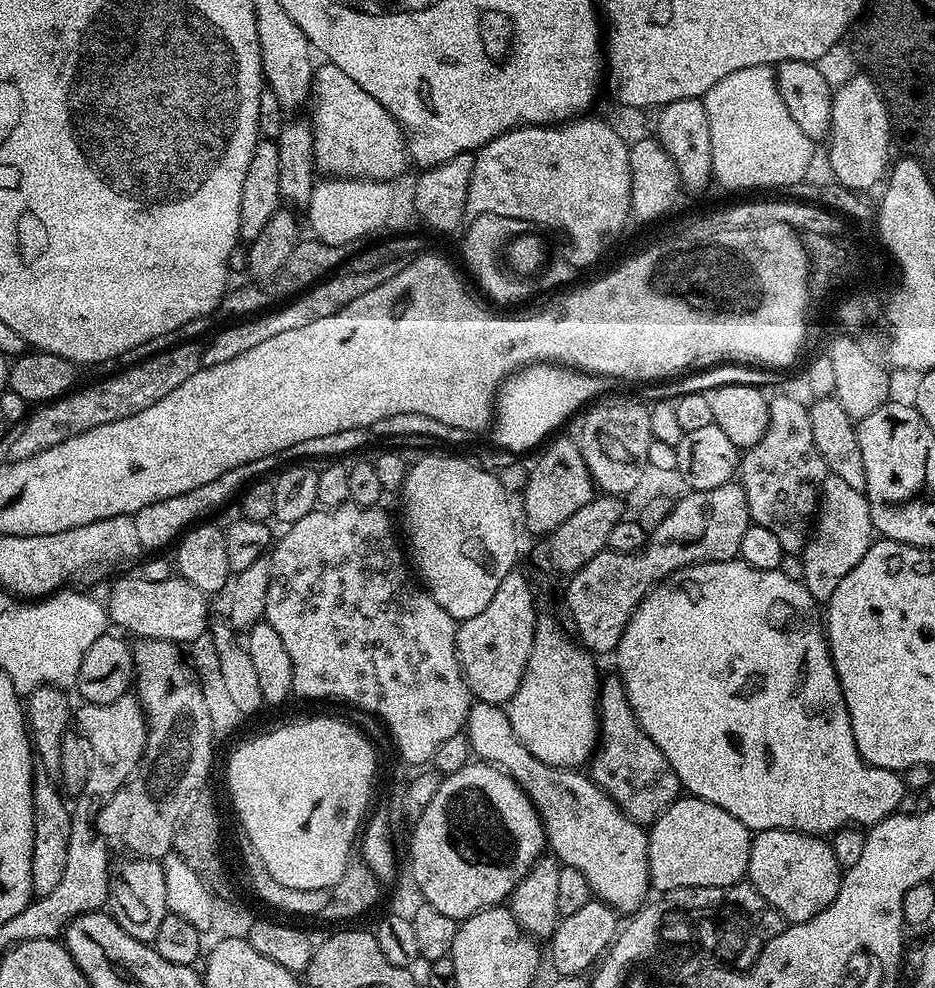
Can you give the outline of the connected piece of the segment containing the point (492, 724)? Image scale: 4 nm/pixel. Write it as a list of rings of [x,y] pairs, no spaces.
[[[476,702],[468,711],[466,735],[472,755],[477,761],[494,764],[501,768],[507,776],[514,778],[518,786],[528,797],[544,823],[544,839],[551,855],[566,868],[582,870],[586,882],[590,882],[590,890],[595,899],[608,904],[620,914],[631,914],[645,903],[644,895],[650,892],[648,882],[648,833],[639,824],[635,824],[624,811],[597,786],[591,775],[571,768],[555,768],[530,754],[522,742],[514,734],[510,726],[507,711],[499,704]]]

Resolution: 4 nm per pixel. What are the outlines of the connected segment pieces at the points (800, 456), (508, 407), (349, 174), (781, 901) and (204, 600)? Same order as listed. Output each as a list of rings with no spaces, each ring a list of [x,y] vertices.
[[[772,396],[768,402],[766,434],[738,460],[738,483],[744,487],[751,523],[766,526],[782,542],[784,553],[800,554],[813,530],[820,488],[828,468],[814,446],[809,405],[796,396]]]
[[[531,364],[504,380],[497,392],[492,431],[499,449],[523,454],[536,447],[550,432],[560,427],[572,414],[577,414],[590,403],[597,401],[604,392],[610,392],[620,384],[617,376],[594,375],[556,364]]]
[[[327,62],[321,65],[313,71],[310,115],[317,169],[336,178],[390,182],[408,166],[404,131],[380,102],[338,66]]]
[[[781,828],[757,832],[753,835],[747,879],[758,890],[758,894],[762,894],[762,898],[766,898],[770,906],[774,906],[774,910],[784,915],[785,921],[801,924],[814,918],[814,914],[826,910],[826,906],[830,906],[830,902],[834,902],[838,894],[841,875],[840,863],[838,858],[834,858],[834,850],[827,839]]]
[[[124,574],[111,581],[112,589],[106,599],[109,621],[125,633],[133,632],[136,638],[168,640],[171,644],[187,646],[191,640],[207,633],[209,597],[198,586],[186,582],[179,574],[166,581],[148,581],[140,574]]]

